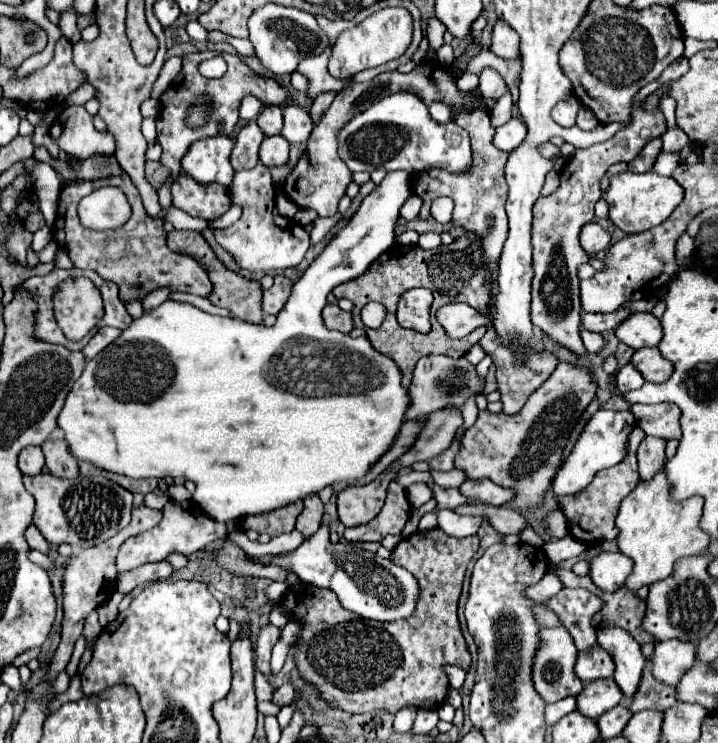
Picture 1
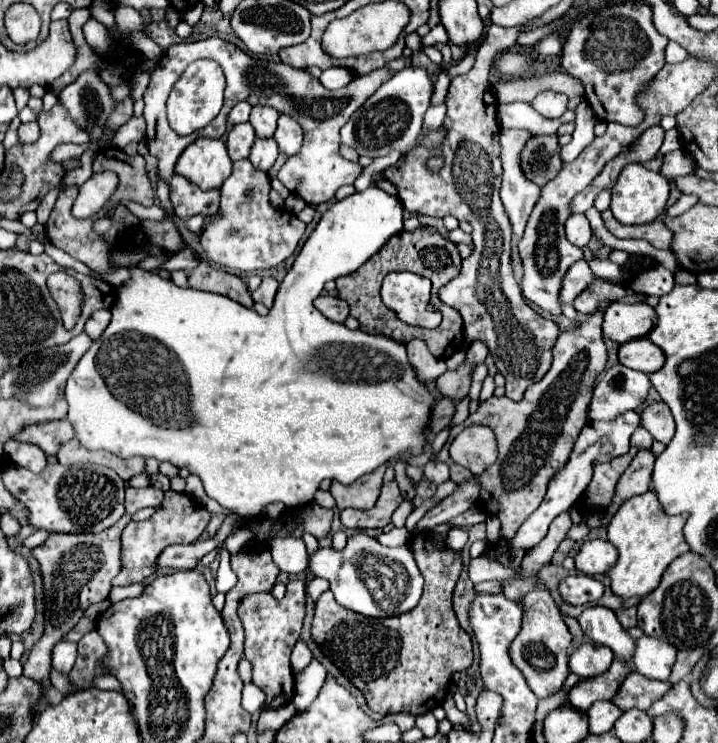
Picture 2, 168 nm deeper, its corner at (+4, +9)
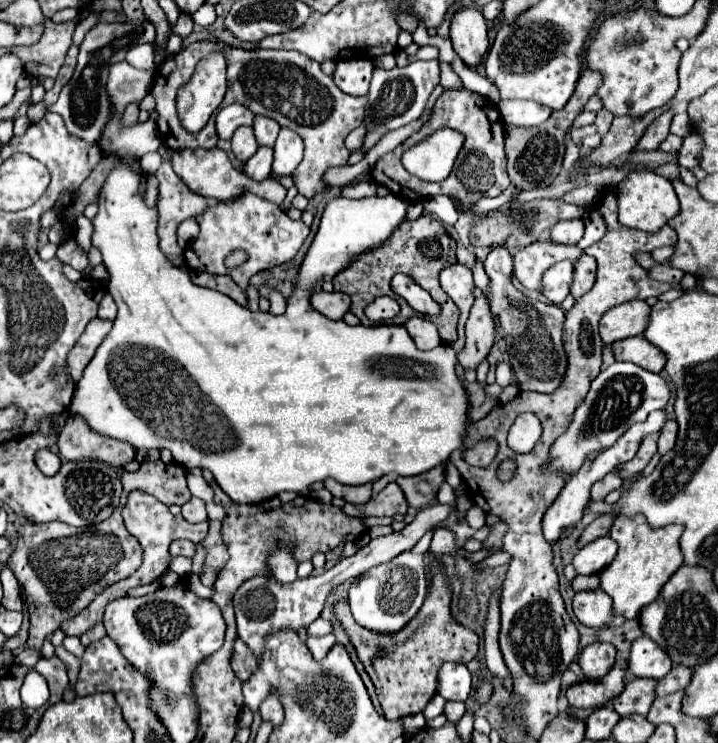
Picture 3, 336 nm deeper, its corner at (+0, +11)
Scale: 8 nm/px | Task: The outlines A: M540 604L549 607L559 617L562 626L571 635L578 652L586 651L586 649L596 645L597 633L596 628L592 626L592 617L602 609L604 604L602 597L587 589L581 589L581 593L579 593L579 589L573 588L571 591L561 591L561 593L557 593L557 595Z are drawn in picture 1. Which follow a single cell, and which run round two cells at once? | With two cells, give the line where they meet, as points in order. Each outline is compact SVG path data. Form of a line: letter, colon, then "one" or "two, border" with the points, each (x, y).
A: one

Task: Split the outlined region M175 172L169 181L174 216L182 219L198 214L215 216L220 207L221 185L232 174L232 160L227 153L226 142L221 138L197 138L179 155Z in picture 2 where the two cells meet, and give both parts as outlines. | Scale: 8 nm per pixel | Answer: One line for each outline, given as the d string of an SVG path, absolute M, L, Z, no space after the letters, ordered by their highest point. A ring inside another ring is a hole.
M197 138L179 155L175 172L191 180L201 190L221 189L223 182L232 174L232 160L227 153L226 142L221 138Z
M173 174L169 181L169 190L174 216L178 218L188 219L198 214L215 216L219 211L220 189L201 190L191 180Z

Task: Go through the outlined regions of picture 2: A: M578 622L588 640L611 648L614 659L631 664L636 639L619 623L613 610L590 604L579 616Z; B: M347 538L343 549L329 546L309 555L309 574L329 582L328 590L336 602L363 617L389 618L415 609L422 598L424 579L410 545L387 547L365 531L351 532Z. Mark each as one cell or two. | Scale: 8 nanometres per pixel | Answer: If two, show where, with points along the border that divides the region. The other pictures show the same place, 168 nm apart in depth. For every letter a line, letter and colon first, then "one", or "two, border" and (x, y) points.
A: one
B: one

